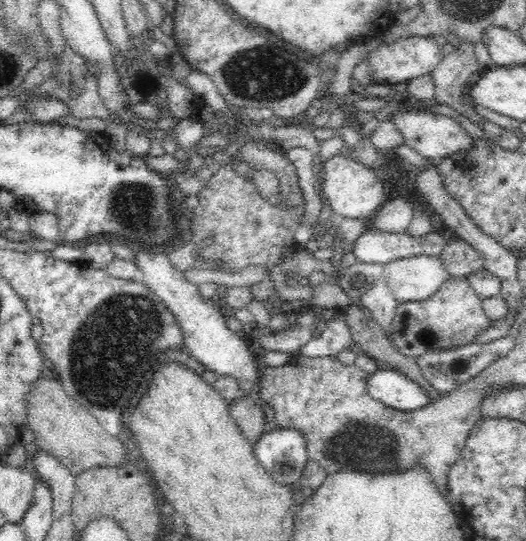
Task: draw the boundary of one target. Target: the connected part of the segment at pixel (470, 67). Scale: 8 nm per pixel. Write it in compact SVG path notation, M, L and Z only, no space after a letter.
M463 41L458 49L447 50L437 68L430 72L437 101L451 106L471 123L485 120L462 95L467 85L484 69L475 58L473 49L473 43Z

